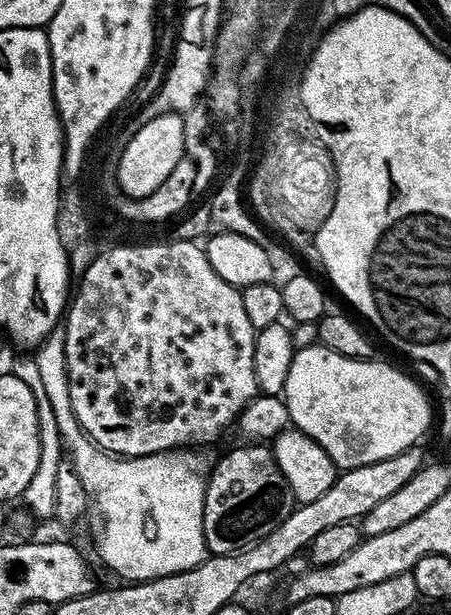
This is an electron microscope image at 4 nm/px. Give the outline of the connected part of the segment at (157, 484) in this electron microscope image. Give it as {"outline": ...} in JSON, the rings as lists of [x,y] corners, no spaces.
{"outline":[[[55,329],[36,347],[35,359],[47,397],[51,400],[64,453],[68,461],[72,462],[79,480],[83,482],[83,488],[91,495],[92,505],[97,505],[97,510],[101,513],[101,535],[97,538],[97,550],[101,553],[102,560],[121,577],[118,579],[128,580],[130,583],[149,582],[152,578],[178,574],[199,565],[207,557],[203,536],[203,504],[207,478],[204,473],[201,475],[200,460],[193,454],[185,454],[189,452],[181,448],[138,458],[122,458],[102,450],[85,435],[71,408],[69,381],[65,375],[67,360],[64,329]]]}

